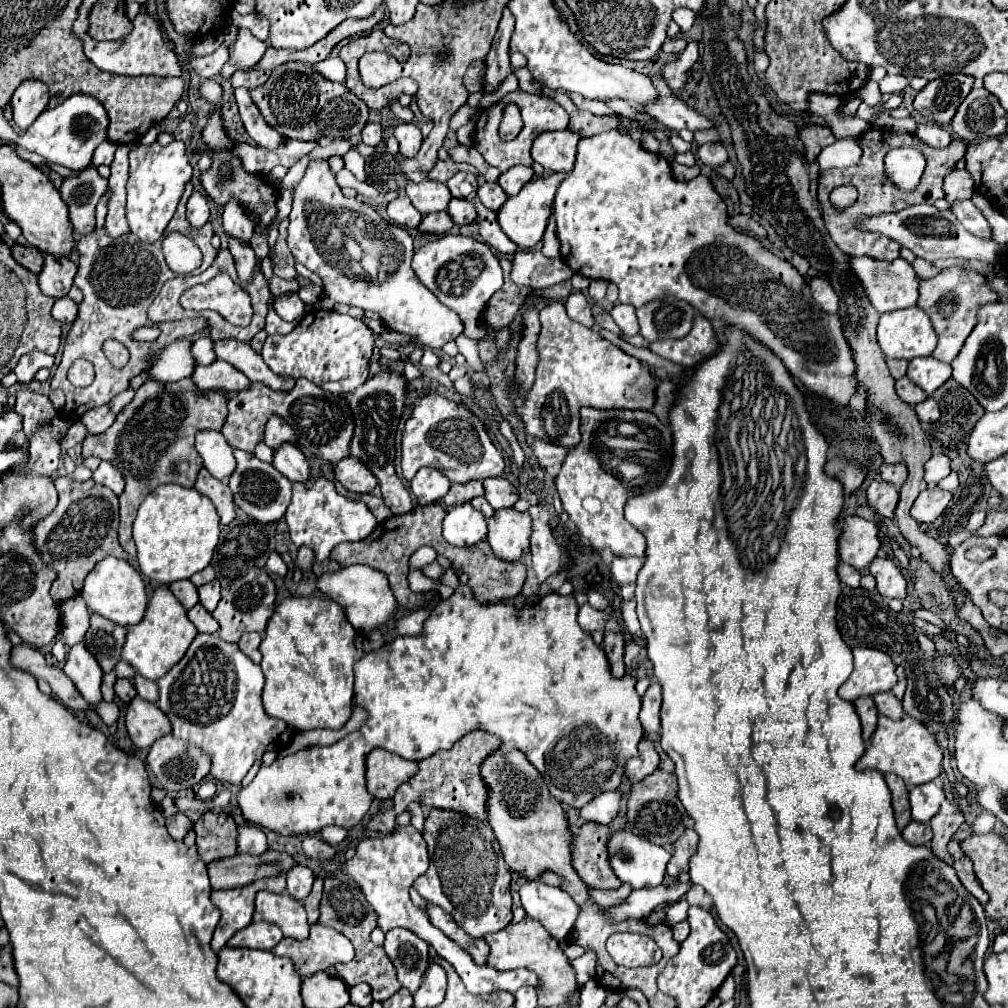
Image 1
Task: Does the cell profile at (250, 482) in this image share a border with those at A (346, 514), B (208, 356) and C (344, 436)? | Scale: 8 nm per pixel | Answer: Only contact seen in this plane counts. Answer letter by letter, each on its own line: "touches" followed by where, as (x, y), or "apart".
A: touches (289, 500)
B: apart
C: touches (243, 450)

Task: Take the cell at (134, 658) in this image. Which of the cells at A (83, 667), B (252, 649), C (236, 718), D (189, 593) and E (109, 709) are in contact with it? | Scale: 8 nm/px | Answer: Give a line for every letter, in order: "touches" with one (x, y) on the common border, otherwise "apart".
A: apart
B: apart
C: touches (180, 659)
D: touches (176, 597)
E: apart

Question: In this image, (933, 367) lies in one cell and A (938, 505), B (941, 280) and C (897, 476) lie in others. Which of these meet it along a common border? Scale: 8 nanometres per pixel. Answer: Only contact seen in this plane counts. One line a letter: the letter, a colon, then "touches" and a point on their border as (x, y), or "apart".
A: apart
B: touches (940, 360)
C: apart

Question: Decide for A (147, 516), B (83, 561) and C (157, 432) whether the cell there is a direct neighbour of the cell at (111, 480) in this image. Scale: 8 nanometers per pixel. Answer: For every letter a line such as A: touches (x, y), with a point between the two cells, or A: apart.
A: apart
B: touches (105, 486)
C: touches (119, 471)

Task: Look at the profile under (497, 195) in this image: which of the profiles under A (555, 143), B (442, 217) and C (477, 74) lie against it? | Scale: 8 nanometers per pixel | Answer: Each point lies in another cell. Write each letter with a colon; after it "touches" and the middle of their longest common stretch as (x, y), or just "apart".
A: apart
B: apart
C: apart

